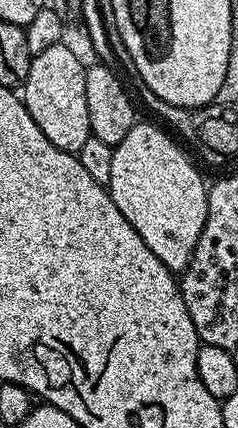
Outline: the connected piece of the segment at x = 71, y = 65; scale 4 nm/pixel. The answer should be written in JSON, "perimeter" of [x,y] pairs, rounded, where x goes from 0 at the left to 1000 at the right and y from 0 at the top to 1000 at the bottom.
{"perimeter":[[[256,100],[227,110],[193,110],[193,119],[147,126],[126,147],[126,175],[109,175],[109,194],[92,203],[92,234],[101,248],[126,259],[126,278],[176,297],[176,315],[282,357],[332,360],[345,334],[378,318],[378,259],[361,259],[361,175],[357,145],[336,145],[336,133],[286,107]]]}

